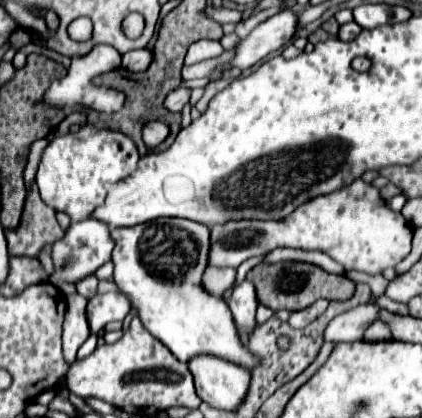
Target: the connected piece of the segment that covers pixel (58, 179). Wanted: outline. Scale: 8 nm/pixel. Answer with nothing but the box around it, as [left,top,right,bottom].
[37,126,139,222]

